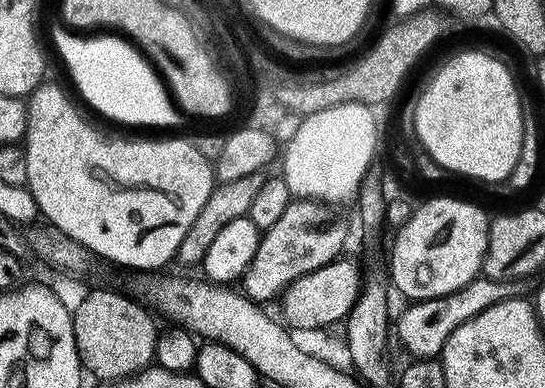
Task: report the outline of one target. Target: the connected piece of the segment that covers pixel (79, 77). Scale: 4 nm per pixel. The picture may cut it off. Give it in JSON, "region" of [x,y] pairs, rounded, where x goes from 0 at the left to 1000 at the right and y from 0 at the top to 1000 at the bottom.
{"region":[[[121,85],[106,116],[106,137],[143,227],[143,240],[180,291],[189,291],[202,312],[218,312],[224,322],[284,322],[305,332],[310,322],[327,322],[338,309],[310,227],[301,216],[292,186],[273,155],[229,93],[165,95],[172,90],[138,90]]]}

